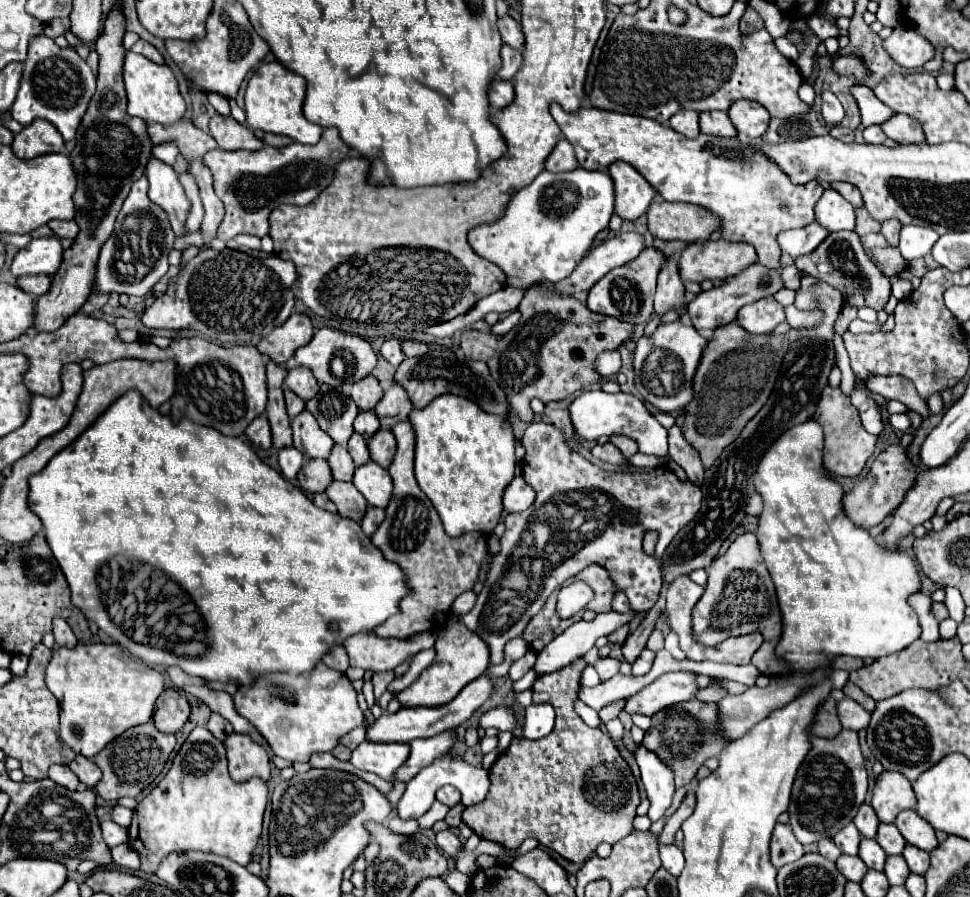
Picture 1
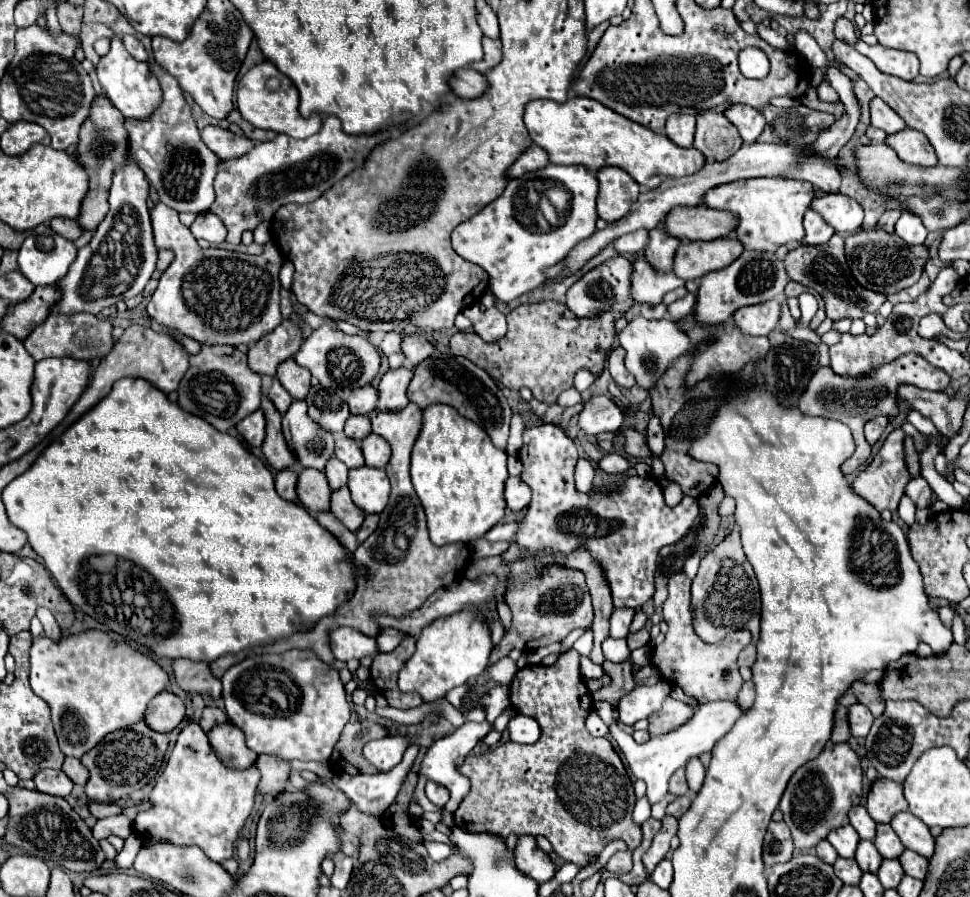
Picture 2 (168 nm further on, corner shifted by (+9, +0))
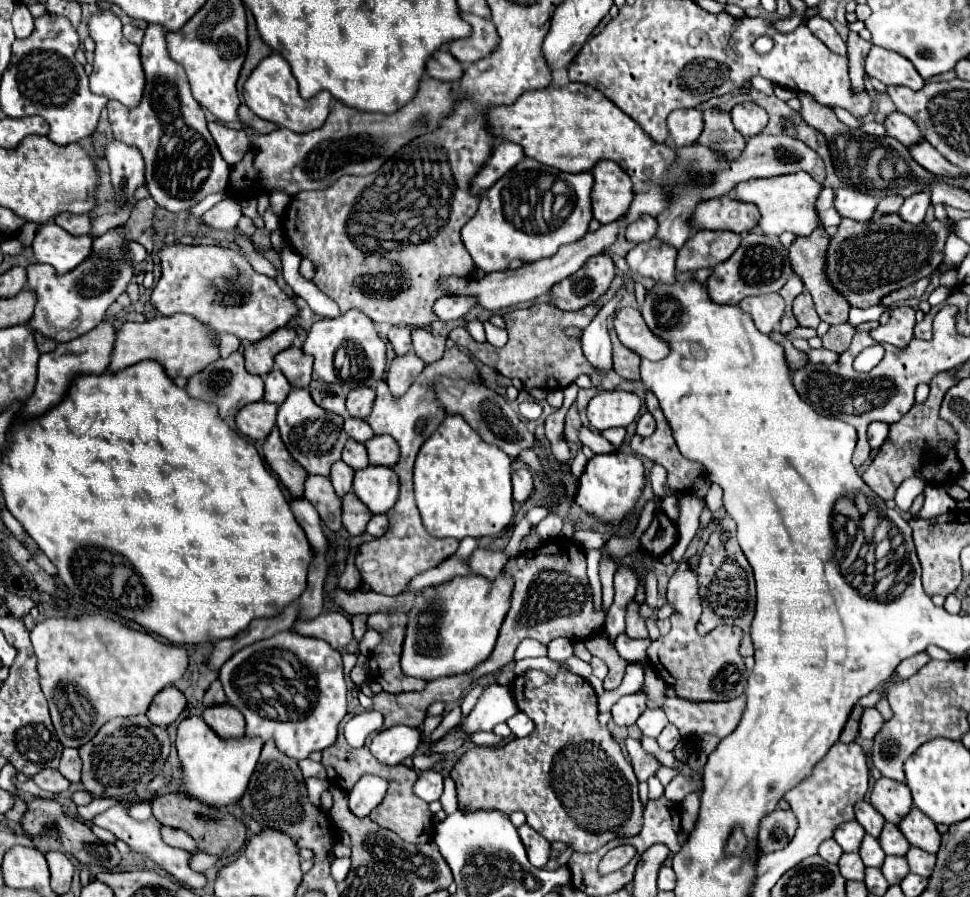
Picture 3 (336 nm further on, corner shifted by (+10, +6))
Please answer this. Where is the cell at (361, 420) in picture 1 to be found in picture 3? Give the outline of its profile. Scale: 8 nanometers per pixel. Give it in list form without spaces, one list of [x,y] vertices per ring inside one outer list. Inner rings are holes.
[[[346,417],[346,421],[344,421],[344,431],[352,437],[352,439],[356,439],[356,441],[360,441],[360,443],[366,443],[374,433],[372,433],[372,429],[370,429],[370,425],[366,423],[366,419],[354,419],[354,417]]]

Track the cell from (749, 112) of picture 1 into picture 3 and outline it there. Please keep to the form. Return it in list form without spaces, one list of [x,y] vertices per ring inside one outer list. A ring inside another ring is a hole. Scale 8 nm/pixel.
[[[744,101],[734,105],[734,109],[730,111],[734,127],[744,135],[744,137],[754,137],[758,133],[762,133],[762,129],[768,123],[768,115],[766,111],[762,111],[762,107],[758,107],[752,101]]]

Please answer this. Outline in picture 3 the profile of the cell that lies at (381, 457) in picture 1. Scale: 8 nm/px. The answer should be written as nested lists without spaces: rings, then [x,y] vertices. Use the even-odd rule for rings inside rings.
[[[374,435],[370,439],[370,443],[364,443],[364,445],[368,449],[370,465],[392,467],[398,461],[398,457],[400,457],[398,443],[390,435]]]

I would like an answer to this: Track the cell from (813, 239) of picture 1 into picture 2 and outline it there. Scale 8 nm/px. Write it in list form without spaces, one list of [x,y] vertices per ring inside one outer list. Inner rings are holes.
[[[809,209],[805,213],[803,225],[805,225],[805,239],[803,239],[803,243],[809,243],[809,245],[823,245],[835,233],[835,229],[831,229],[831,225],[827,225],[825,219],[819,217],[819,213],[813,211],[813,209]]]

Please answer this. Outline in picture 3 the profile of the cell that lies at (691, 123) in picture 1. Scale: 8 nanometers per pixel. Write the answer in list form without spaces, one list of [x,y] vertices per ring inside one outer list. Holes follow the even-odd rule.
[[[676,109],[668,115],[668,131],[676,147],[688,147],[696,143],[704,127],[702,113],[698,109]]]

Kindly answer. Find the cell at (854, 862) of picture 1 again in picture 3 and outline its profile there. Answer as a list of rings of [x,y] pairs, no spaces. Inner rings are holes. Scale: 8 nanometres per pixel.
[[[844,853],[838,861],[838,867],[840,867],[840,873],[846,877],[846,879],[854,879],[854,881],[862,881],[864,879],[864,863],[860,859],[858,853]]]

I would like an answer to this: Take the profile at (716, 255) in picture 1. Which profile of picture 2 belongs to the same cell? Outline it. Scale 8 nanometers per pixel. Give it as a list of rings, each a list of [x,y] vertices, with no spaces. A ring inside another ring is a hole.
[[[713,239],[713,241],[693,241],[681,243],[675,255],[673,271],[681,279],[699,279],[711,271],[731,265],[743,253],[739,239]]]

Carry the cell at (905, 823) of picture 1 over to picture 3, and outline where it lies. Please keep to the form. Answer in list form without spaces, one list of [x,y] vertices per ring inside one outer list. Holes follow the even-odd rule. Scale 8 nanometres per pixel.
[[[916,807],[910,809],[910,813],[898,823],[898,827],[910,845],[920,847],[928,853],[936,853],[940,849],[940,833],[936,831],[934,821],[922,815],[922,811],[918,811]]]

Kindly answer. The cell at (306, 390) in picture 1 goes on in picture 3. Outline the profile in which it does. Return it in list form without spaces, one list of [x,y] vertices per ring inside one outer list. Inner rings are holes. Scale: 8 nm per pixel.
[[[290,347],[276,355],[276,367],[286,375],[292,387],[308,387],[312,379],[312,357],[298,347]]]

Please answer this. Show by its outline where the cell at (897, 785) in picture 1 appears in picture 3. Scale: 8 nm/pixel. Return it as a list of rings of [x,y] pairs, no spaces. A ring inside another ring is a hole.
[[[880,777],[874,783],[870,803],[882,813],[884,819],[888,819],[890,823],[898,823],[908,815],[912,807],[912,795],[906,783],[894,783],[892,779]]]

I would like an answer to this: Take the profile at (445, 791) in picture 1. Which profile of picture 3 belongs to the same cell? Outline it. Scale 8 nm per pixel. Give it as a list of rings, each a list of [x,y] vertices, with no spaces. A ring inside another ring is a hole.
[[[424,771],[416,785],[414,785],[414,793],[424,799],[426,803],[432,803],[432,801],[438,801],[440,795],[442,795],[442,775],[438,771]]]

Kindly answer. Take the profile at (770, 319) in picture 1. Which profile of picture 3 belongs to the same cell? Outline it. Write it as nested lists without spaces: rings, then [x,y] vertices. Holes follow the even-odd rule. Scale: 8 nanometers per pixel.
[[[778,293],[746,297],[746,299],[742,299],[740,309],[752,317],[754,325],[762,333],[770,333],[778,327],[778,321],[784,313],[784,299]]]

